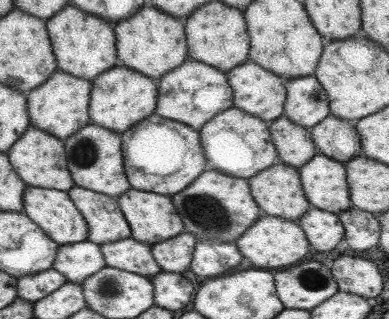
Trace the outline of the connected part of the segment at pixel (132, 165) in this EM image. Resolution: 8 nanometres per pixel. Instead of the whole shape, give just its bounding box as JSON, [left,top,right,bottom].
[119,113,207,196]

